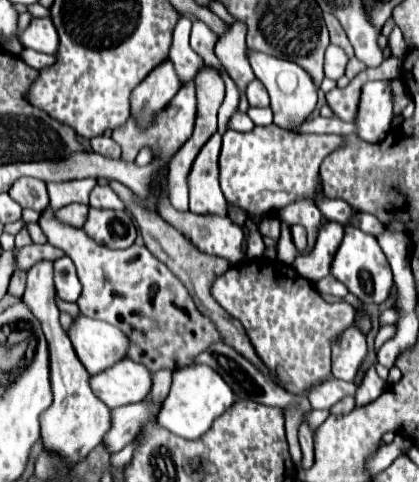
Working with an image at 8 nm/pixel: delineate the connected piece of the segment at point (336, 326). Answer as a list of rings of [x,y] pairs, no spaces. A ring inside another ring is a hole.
[[[260,257],[258,261],[246,261],[240,265],[232,265],[224,275],[220,275],[212,285],[214,299],[232,315],[238,317],[238,321],[244,325],[258,357],[278,375],[280,385],[290,393],[306,393],[314,385],[320,385],[326,381],[330,373],[332,363],[332,343],[334,339],[346,331],[346,327],[354,325],[356,309],[346,301],[328,303],[324,301],[314,285],[302,277],[294,267],[280,263],[278,259],[266,261]]]

